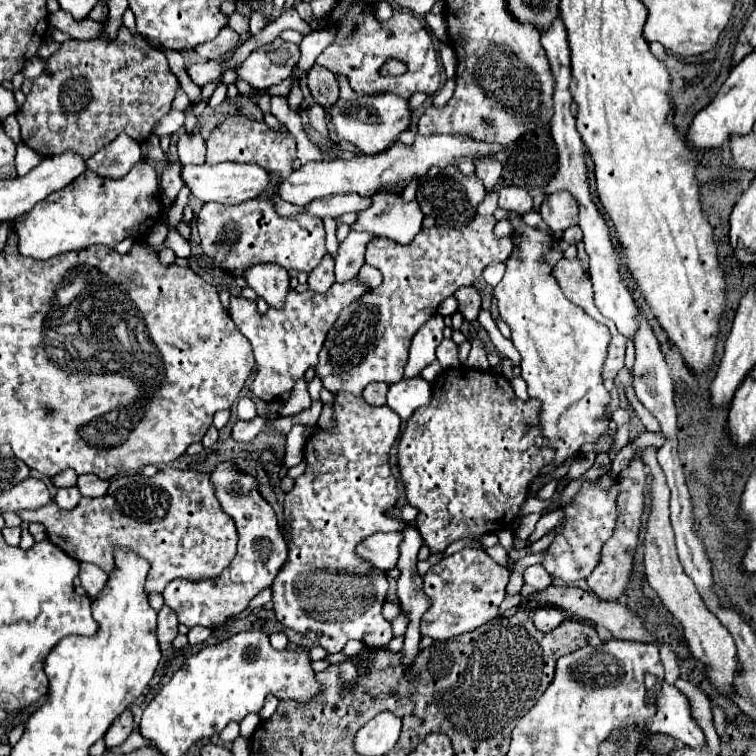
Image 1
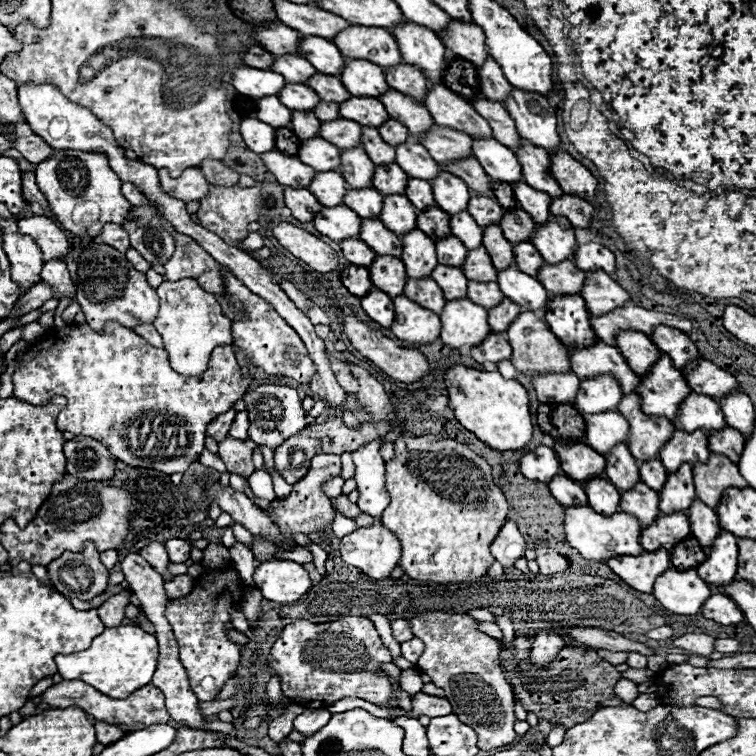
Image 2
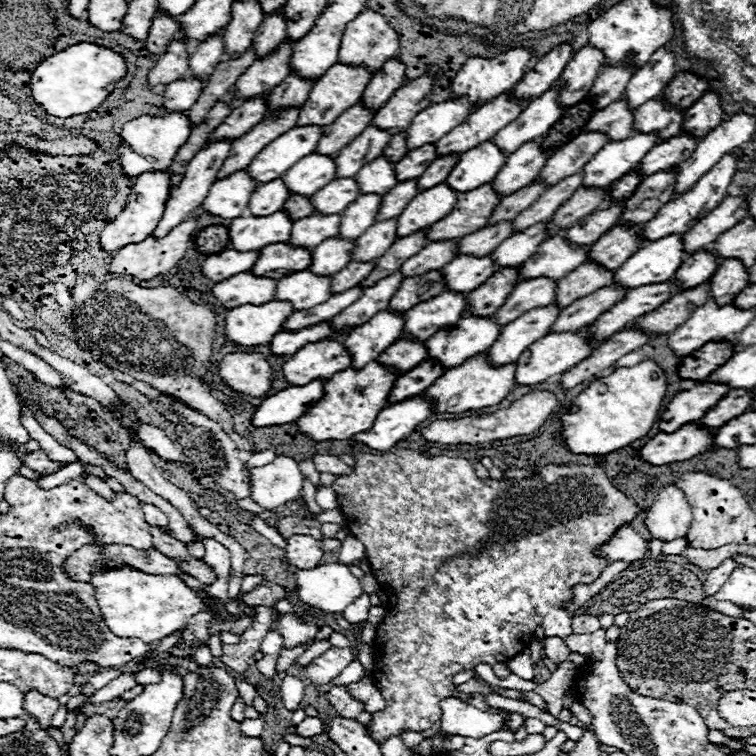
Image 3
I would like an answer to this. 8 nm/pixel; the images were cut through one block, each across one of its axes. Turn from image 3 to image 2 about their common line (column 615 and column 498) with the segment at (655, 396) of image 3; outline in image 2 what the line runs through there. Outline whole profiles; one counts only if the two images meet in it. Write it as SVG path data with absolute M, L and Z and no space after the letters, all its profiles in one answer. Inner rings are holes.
M450 366L444 374L444 382L448 388L450 404L456 420L470 432L474 432L484 444L494 450L520 450L532 440L532 422L530 422L530 406L528 392L516 380L506 380L500 372L482 372L466 366Z

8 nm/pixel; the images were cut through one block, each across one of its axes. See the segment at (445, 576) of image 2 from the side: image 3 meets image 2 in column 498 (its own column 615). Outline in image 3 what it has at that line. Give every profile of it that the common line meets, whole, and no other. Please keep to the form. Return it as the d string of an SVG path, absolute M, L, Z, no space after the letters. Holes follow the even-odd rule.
M396 450L388 452L382 456L374 454L364 454L356 452L356 466L350 476L338 476L334 484L334 492L338 496L338 508L346 516L350 534L358 538L364 548L366 548L366 560L374 570L372 576L384 584L382 592L388 596L386 604L386 616L376 628L376 638L372 642L372 652L374 652L374 678L380 686L380 692L386 700L386 708L382 712L372 714L372 722L368 726L370 734L376 742L384 742L388 736L400 736L404 728L410 728L414 732L424 732L428 730L434 722L440 720L440 700L450 698L454 694L454 682L452 676L462 672L462 670L472 670L476 664L486 662L486 664L496 664L496 662L506 662L512 656L524 652L532 640L534 628L538 624L544 626L546 636L556 636L556 638L566 638L572 634L572 626L568 626L568 620L572 620L572 614L562 610L562 604L572 598L570 590L578 582L592 582L596 576L606 568L604 560L598 560L594 556L594 548L604 544L620 526L628 524L632 518L636 518L642 510L634 504L634 500L628 500L620 490L612 486L608 480L604 468L594 468L594 466L544 466L534 478L528 480L480 480L474 474L474 468L470 466L468 460L464 458L448 458L448 456L422 456L416 454L414 450Z

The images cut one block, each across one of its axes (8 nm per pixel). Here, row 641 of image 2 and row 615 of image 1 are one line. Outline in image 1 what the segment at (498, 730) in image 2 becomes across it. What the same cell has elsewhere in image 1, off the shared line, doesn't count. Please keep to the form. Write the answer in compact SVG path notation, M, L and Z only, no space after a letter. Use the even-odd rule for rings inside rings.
M464 548L442 558L424 576L424 592L430 598L430 608L422 616L420 634L434 640L448 640L490 622L498 616L498 606L504 600L508 578L510 572L482 550Z

